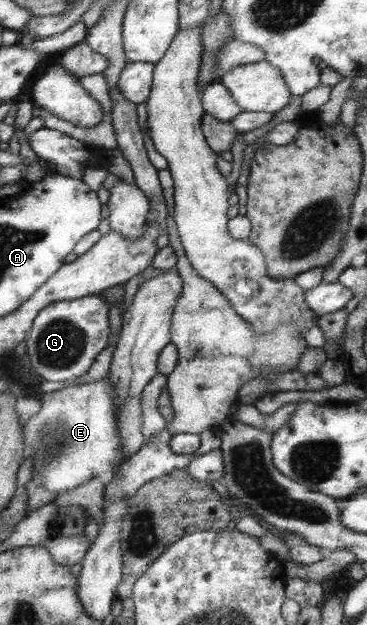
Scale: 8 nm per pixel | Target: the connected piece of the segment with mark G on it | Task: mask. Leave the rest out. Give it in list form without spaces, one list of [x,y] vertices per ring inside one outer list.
[[[96,295],[63,300],[43,308],[34,319],[26,340],[25,359],[39,378],[47,381],[72,381],[83,377],[97,354],[106,347],[109,325],[108,307]]]

